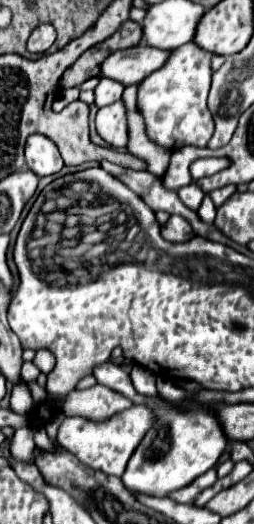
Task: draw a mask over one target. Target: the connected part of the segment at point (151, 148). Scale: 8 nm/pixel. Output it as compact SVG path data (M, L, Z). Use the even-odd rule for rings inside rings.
M136 85L124 89L122 101L126 107L126 123L128 123L128 145L126 145L128 153L140 159L148 159L148 172L151 166L153 173L150 173L154 176L156 176L154 173L165 172L170 162L171 151L146 139L142 117L138 115L136 109ZM156 159L160 159L159 162Z

